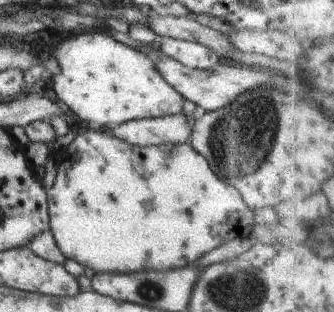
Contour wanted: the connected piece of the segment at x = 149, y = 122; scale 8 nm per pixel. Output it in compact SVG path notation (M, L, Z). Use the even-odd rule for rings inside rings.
M179 111L176 115L131 119L114 126L109 134L115 135L129 144L142 147L169 143L189 145L193 125L194 122L189 122L185 114Z

